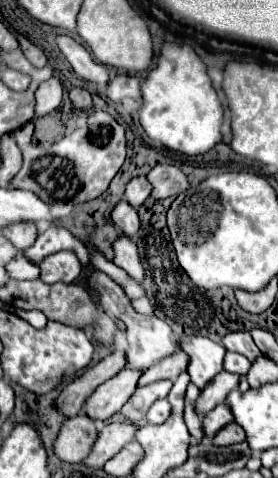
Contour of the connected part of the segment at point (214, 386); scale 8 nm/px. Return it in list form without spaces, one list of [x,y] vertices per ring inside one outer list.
[[[220,372],[220,374],[218,374],[218,376],[204,388],[204,392],[200,394],[200,398],[198,398],[198,406],[196,406],[198,414],[204,416],[204,414],[208,414],[214,406],[226,402],[228,394],[230,394],[234,388],[238,388],[240,378],[242,378],[240,374]]]

